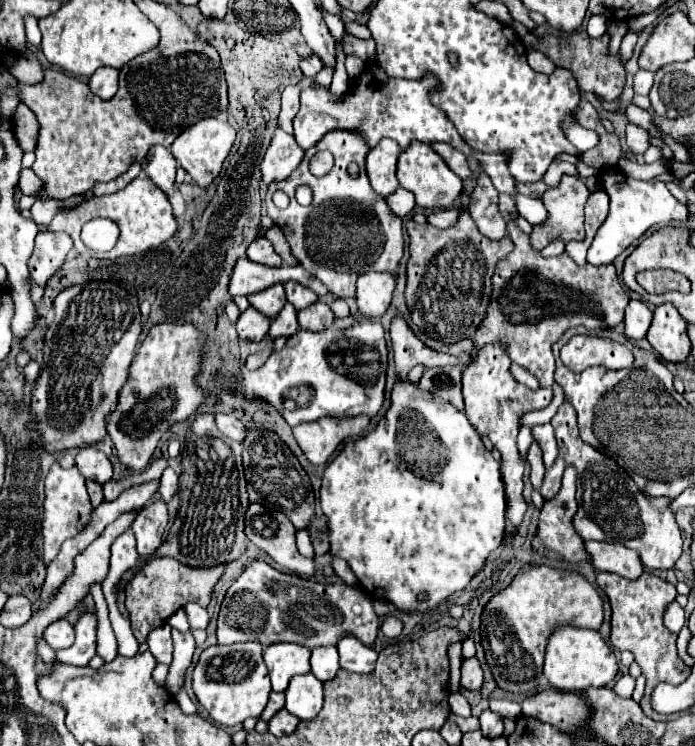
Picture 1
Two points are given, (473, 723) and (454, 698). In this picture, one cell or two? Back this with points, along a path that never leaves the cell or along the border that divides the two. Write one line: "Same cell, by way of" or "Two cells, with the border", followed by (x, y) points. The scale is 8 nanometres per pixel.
Two cells, with the border (450, 712), (456, 713), (461, 717), (470, 717), (472, 715)

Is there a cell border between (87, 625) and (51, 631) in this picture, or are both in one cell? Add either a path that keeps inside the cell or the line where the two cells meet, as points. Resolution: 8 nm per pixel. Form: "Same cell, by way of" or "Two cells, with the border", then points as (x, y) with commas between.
Two cells, with the border (56, 652), (58, 650), (68, 649), (71, 645), (73, 645), (74, 625)

